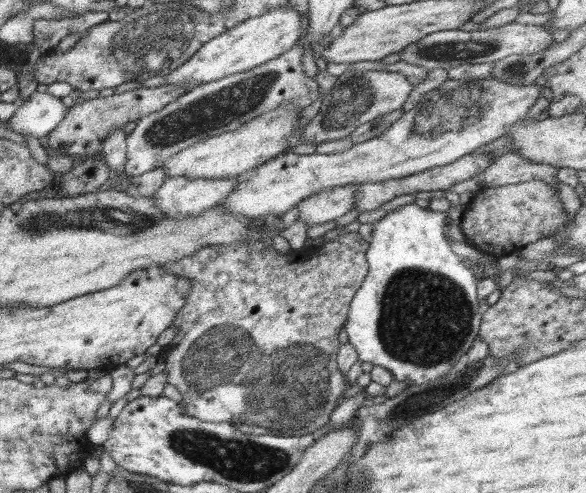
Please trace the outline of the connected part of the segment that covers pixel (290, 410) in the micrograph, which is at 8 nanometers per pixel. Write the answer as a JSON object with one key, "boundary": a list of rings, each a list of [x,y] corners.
{"boundary":[[[346,233],[329,243],[322,243],[321,246],[318,249],[318,255],[316,255],[316,249],[314,251],[301,249],[302,253],[291,249],[286,255],[280,255],[272,245],[267,248],[266,243],[260,237],[254,242],[236,242],[228,247],[206,246],[196,251],[196,254],[160,266],[164,271],[172,272],[178,277],[188,278],[191,281],[191,292],[186,303],[180,308],[172,322],[172,326],[177,329],[176,336],[171,344],[162,347],[157,357],[166,363],[164,372],[167,373],[167,382],[174,385],[182,394],[185,413],[200,420],[208,417],[214,423],[228,422],[228,425],[235,427],[238,431],[254,435],[301,436],[327,425],[330,414],[349,387],[345,374],[337,368],[337,353],[341,346],[338,338],[340,330],[348,319],[349,305],[353,295],[360,289],[368,273],[366,251],[369,249],[369,243],[359,233]]]}

